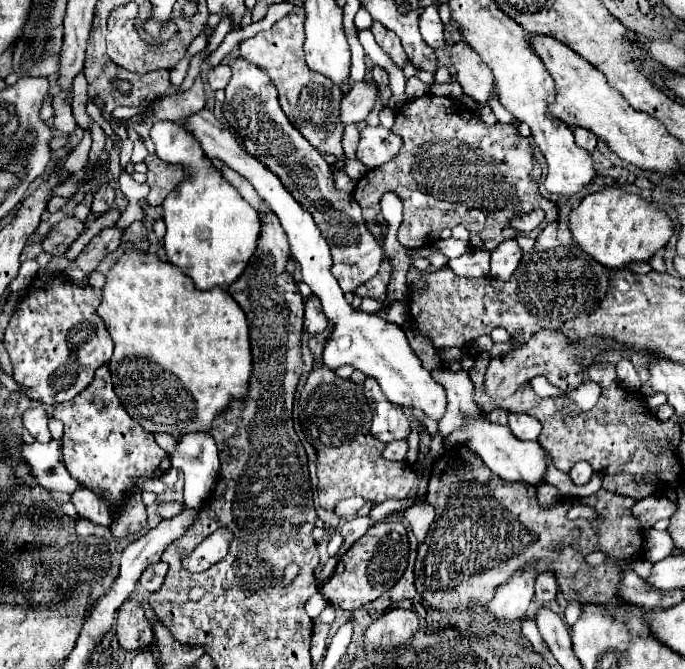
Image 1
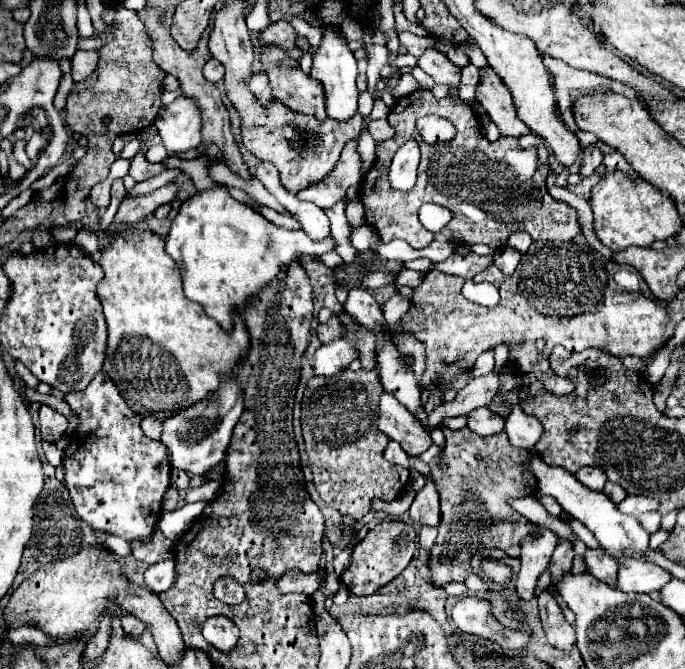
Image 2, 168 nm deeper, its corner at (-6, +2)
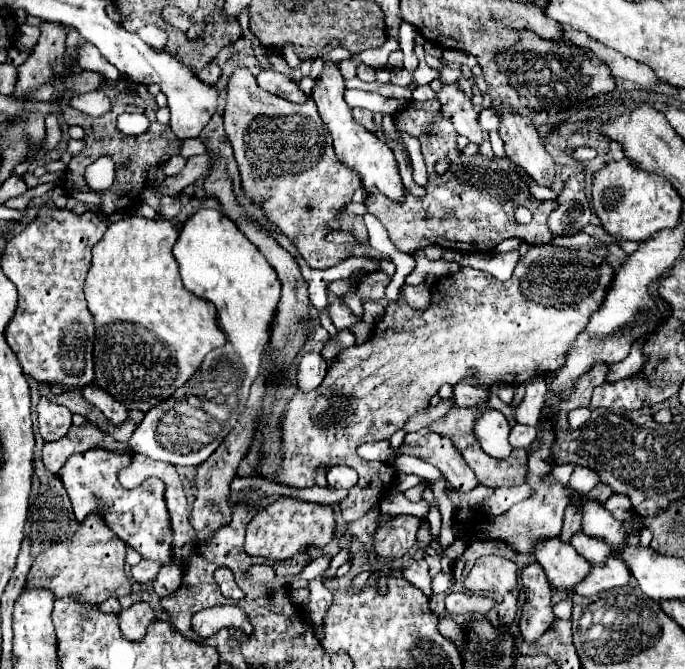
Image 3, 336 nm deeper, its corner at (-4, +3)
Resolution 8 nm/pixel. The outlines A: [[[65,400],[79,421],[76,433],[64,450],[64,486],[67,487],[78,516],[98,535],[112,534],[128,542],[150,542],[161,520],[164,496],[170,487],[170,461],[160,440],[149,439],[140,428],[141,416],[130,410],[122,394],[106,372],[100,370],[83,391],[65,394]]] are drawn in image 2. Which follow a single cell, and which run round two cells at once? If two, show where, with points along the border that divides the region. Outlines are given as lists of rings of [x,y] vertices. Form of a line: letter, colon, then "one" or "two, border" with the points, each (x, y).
A: one

